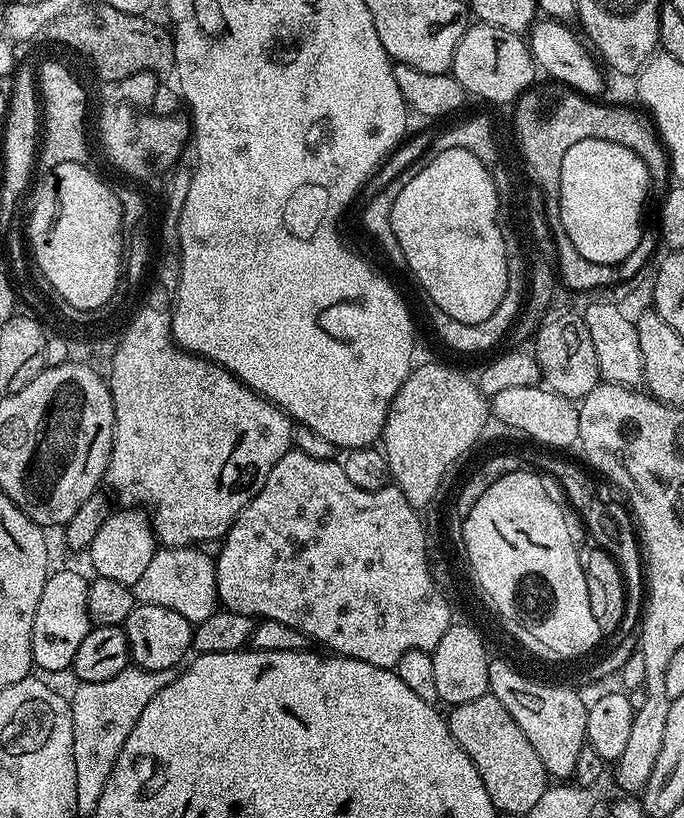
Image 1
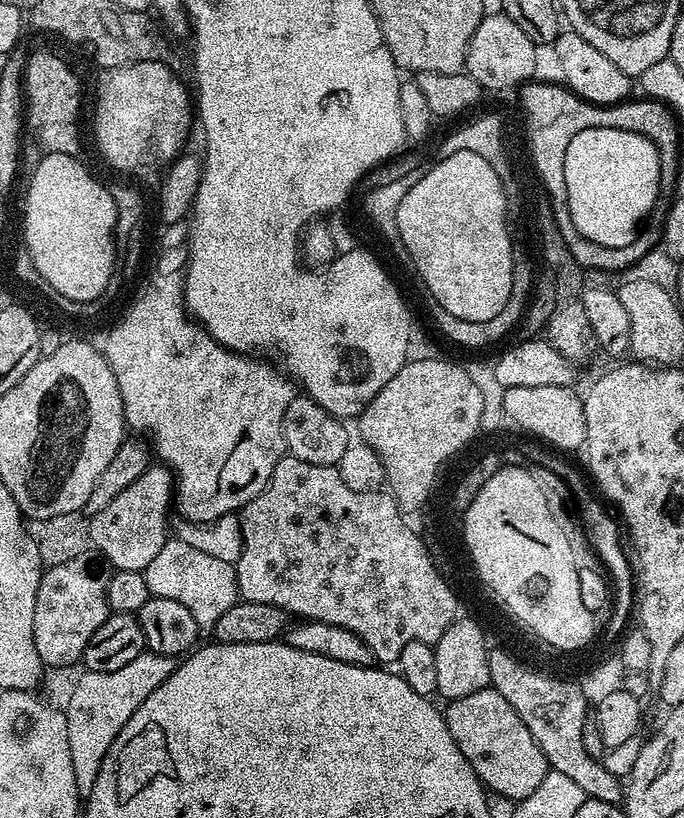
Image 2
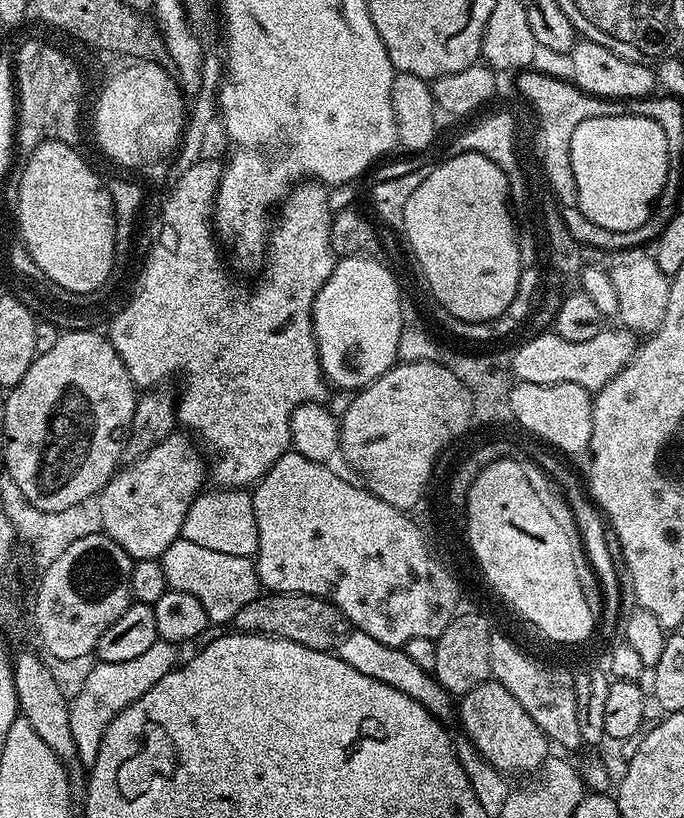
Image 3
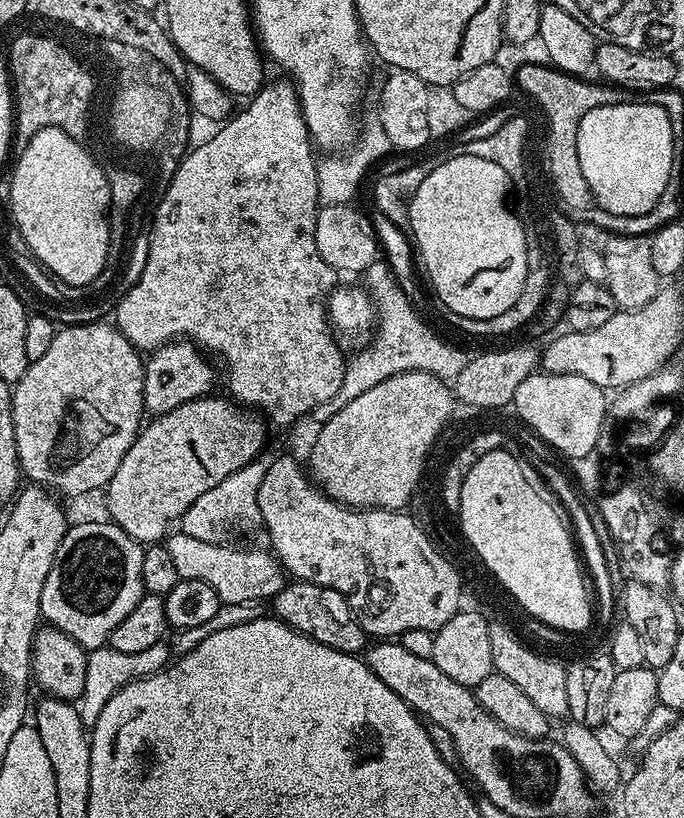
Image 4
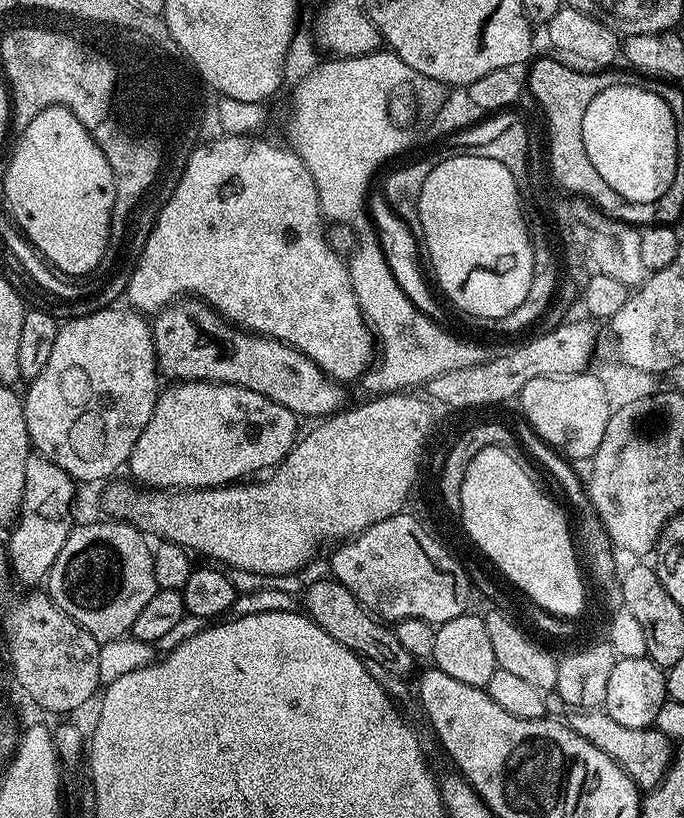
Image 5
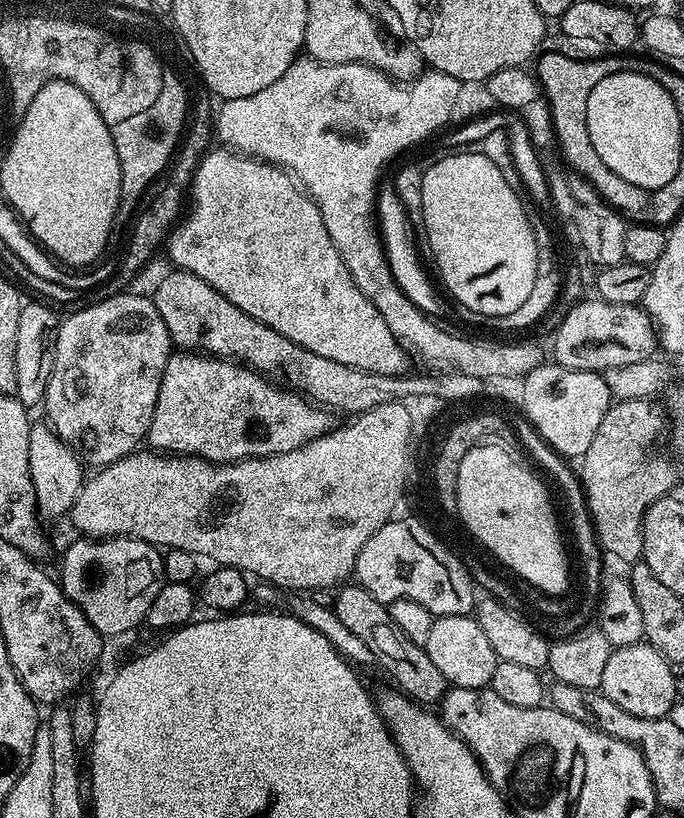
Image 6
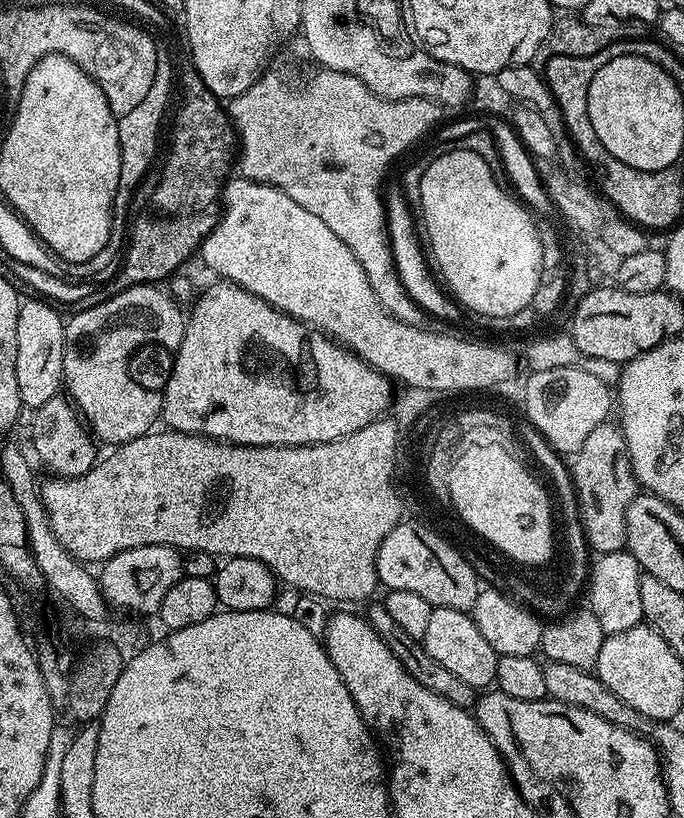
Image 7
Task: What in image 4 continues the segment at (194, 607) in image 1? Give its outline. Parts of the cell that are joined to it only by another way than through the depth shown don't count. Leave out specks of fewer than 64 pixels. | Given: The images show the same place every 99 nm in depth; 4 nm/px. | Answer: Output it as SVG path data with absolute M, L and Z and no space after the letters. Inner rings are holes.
M181 530L173 531L167 537L166 546L180 578L206 582L214 590L214 594L218 594L221 605L224 606L252 604L255 600L271 601L286 583L284 568L268 550L262 552L258 548L227 548L227 543L192 538Z

